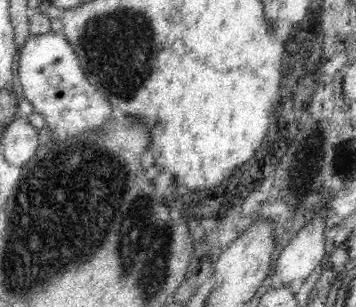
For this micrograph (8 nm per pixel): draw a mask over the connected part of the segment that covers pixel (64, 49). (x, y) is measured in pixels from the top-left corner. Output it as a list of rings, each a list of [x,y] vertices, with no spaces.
[[[51,30],[44,35],[30,36],[26,39],[24,49],[18,57],[18,81],[23,86],[23,93],[32,104],[34,112],[45,118],[45,125],[53,135],[52,140],[66,141],[66,139],[72,139],[90,131],[98,131],[112,118],[110,103],[87,79],[74,47],[65,39],[62,31]]]

